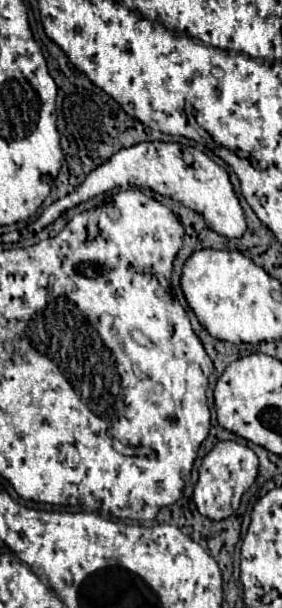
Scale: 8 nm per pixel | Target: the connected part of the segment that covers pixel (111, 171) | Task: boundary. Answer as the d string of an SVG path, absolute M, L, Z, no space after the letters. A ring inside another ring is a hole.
M154 140L154 142L140 142L136 146L118 150L112 158L108 158L108 162L104 162L96 170L92 170L84 178L84 182L74 188L74 192L52 202L38 216L38 220L32 222L32 234L40 232L48 224L52 224L64 210L68 210L80 202L86 202L88 198L92 198L100 192L106 192L114 186L140 186L140 188L146 186L162 196L172 196L178 202L182 202L184 206L200 212L214 232L218 232L226 238L240 238L246 230L246 222L244 222L244 212L242 212L238 196L232 188L228 172L222 166L218 166L212 158L208 158L204 152L200 152L196 148L188 148L188 152L192 154L190 164L184 162L184 146L178 142Z

